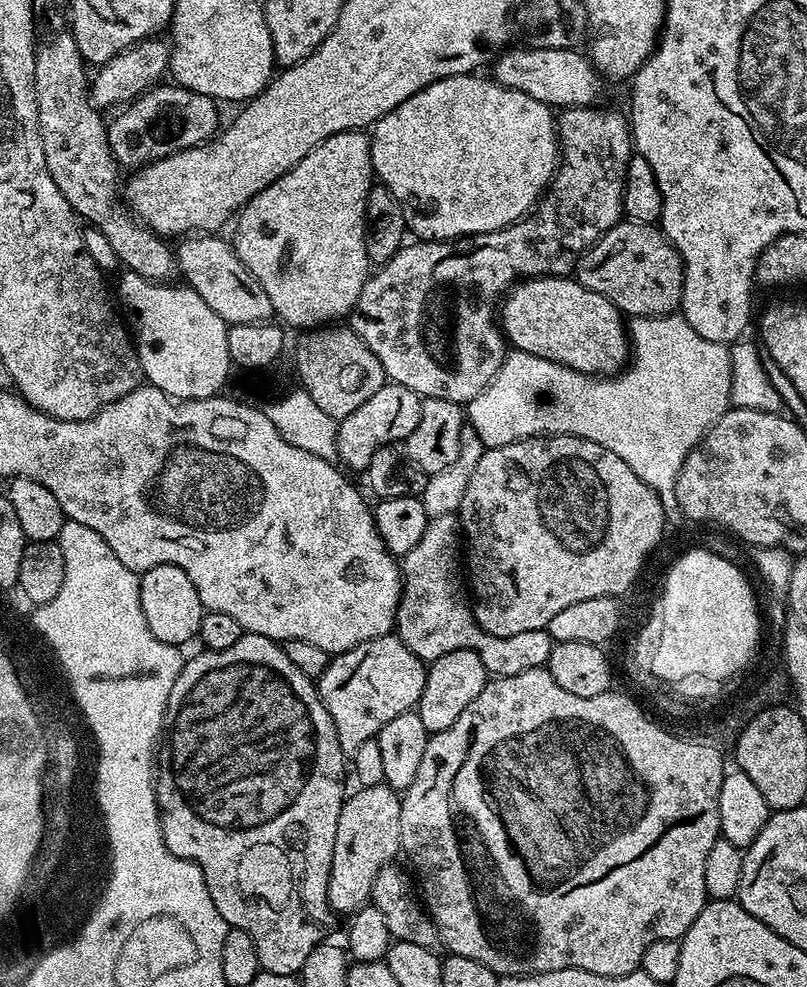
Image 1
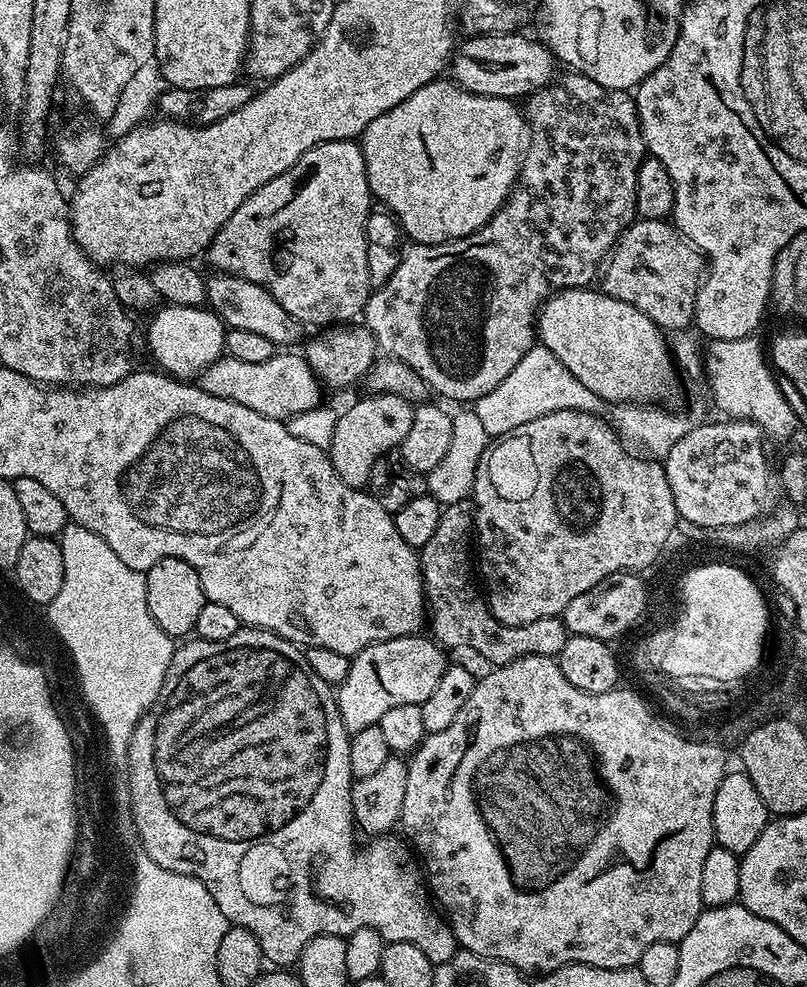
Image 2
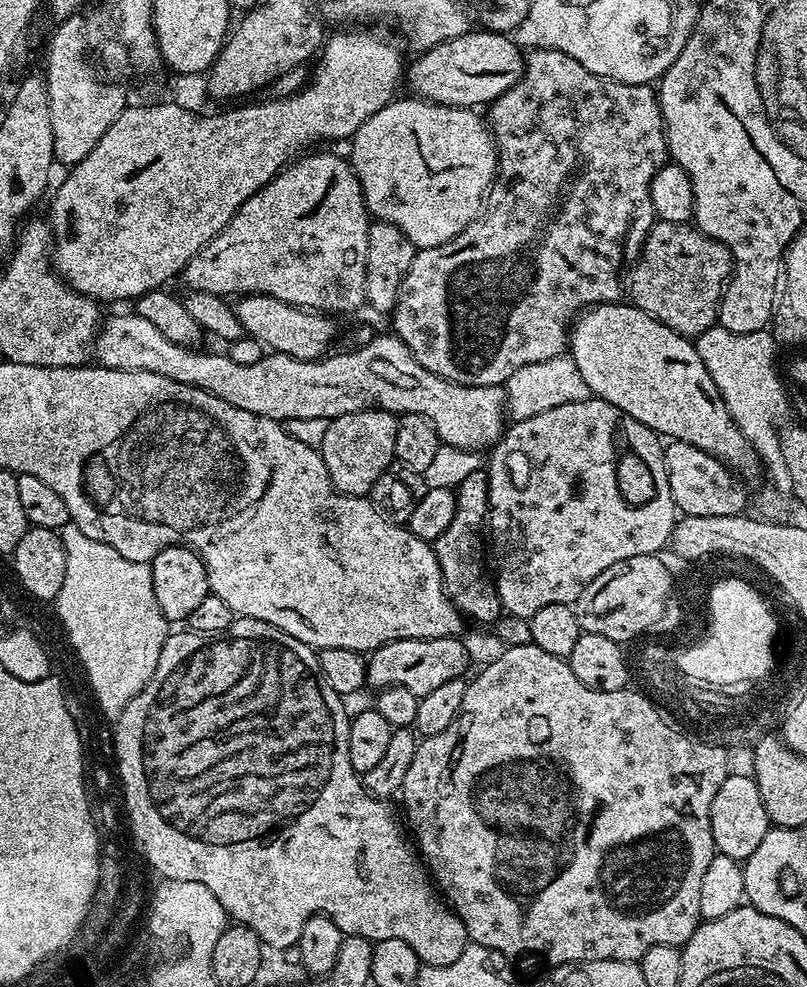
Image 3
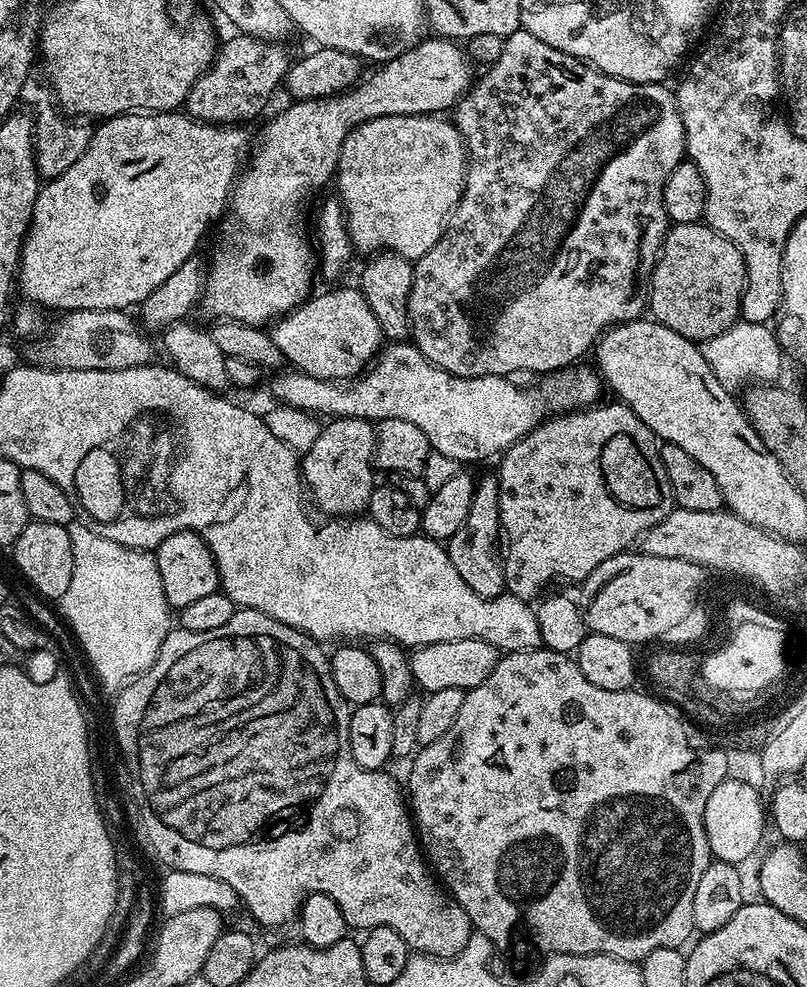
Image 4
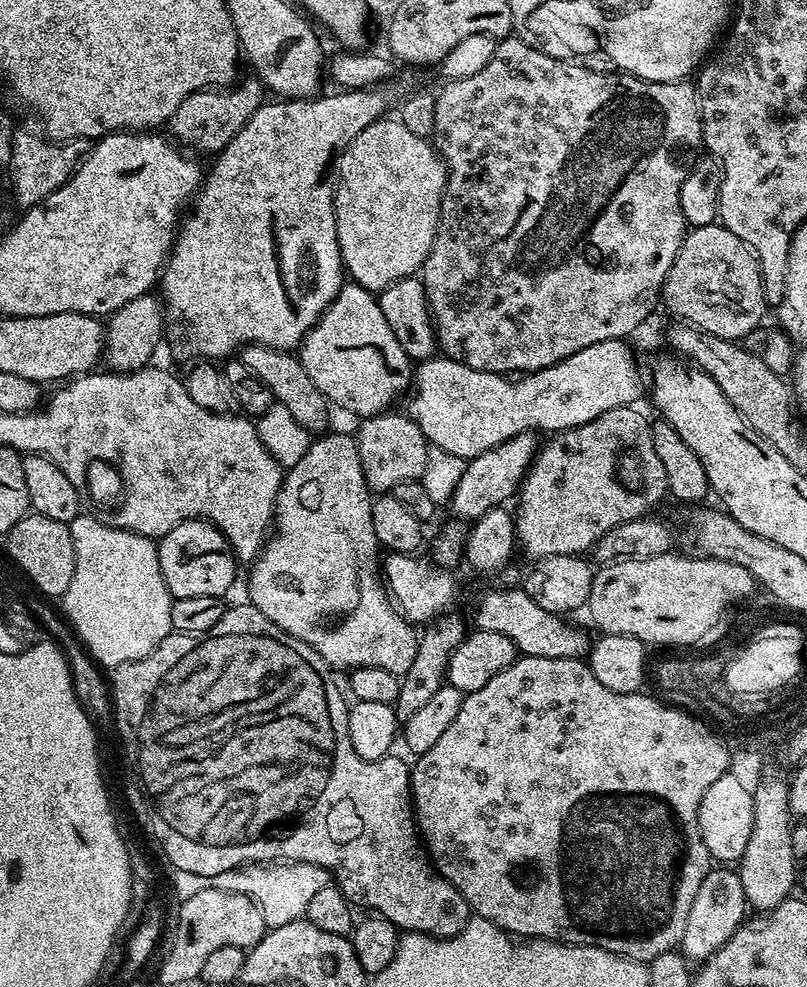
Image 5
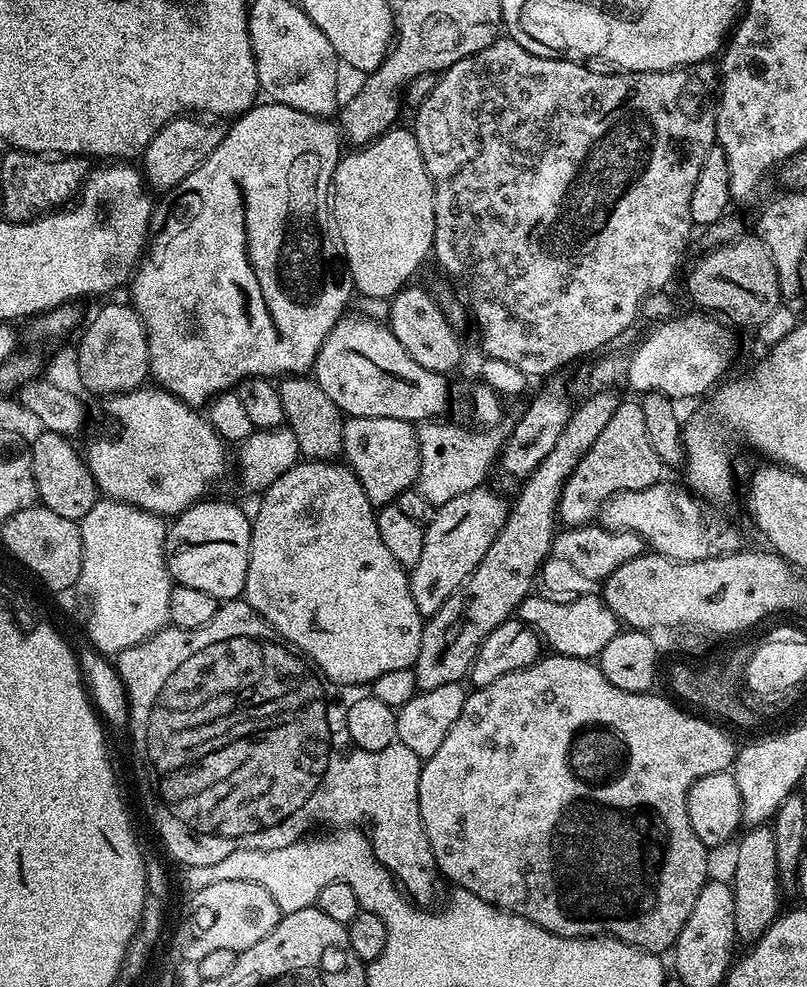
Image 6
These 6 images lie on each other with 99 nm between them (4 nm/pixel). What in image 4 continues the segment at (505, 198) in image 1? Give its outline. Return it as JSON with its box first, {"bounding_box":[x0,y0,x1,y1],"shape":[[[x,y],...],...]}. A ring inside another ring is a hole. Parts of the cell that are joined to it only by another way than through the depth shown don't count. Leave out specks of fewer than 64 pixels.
{"bounding_box":[334,114,468,262],"shape":[[[436,114],[430,116],[379,116],[373,120],[362,122],[356,128],[352,128],[346,142],[342,142],[334,185],[336,184],[337,190],[340,191],[338,199],[344,206],[344,217],[348,220],[348,233],[352,239],[353,249],[357,253],[368,252],[367,254],[375,254],[387,250],[396,252],[398,255],[415,262],[421,256],[425,256],[434,246],[434,242],[438,242],[438,238],[444,233],[452,209],[456,207],[456,203],[460,201],[460,195],[464,193],[464,178],[468,175],[468,153],[464,146],[464,139],[460,137],[460,132],[456,129],[455,123],[451,119],[444,119],[448,118],[441,118]]]}

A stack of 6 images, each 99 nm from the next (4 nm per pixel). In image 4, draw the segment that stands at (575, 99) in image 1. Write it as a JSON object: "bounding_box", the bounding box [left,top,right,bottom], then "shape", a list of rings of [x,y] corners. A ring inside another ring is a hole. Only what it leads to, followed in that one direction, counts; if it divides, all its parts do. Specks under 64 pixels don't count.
{"bounding_box":[202,38,474,326],"shape":[[[425,38],[406,50],[406,54],[398,54],[398,58],[379,65],[368,81],[365,79],[337,96],[289,103],[289,108],[282,109],[265,126],[237,179],[230,211],[222,220],[224,233],[220,236],[220,245],[213,250],[213,262],[206,268],[202,308],[204,304],[212,318],[268,326],[309,299],[313,291],[314,244],[309,229],[307,232],[300,228],[300,203],[307,198],[308,191],[318,191],[327,180],[329,183],[335,177],[342,142],[346,142],[352,128],[379,116],[430,116],[447,113],[444,112],[447,108],[448,111],[455,109],[474,84],[472,64],[460,48],[463,47],[455,40]]]}

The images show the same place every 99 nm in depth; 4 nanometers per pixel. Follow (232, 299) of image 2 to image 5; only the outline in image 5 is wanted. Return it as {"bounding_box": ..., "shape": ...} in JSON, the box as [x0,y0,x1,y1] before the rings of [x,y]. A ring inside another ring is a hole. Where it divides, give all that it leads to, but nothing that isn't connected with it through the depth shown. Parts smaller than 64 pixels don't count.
{"bounding_box":[298,283,414,418],"shape":[[[345,283],[298,345],[298,355],[302,366],[306,366],[306,374],[310,374],[314,386],[318,386],[329,405],[336,407],[337,404],[353,412],[356,418],[378,416],[391,409],[392,403],[414,384],[413,361],[402,350],[402,342],[394,338],[394,330],[390,330],[390,322],[382,314],[379,299],[361,284]]]}

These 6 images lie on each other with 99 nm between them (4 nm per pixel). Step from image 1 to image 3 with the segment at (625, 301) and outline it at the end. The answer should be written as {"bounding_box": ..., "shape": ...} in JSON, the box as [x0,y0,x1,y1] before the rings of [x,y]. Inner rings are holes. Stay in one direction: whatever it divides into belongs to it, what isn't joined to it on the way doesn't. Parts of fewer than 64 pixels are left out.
{"bounding_box":[630,220,732,338],"shape":[[[661,220],[653,223],[635,264],[632,284],[630,280],[630,300],[636,307],[650,314],[650,318],[689,338],[700,336],[717,323],[724,285],[728,283],[728,277],[732,274],[732,255],[722,242],[710,238],[691,223],[675,224]]]}

